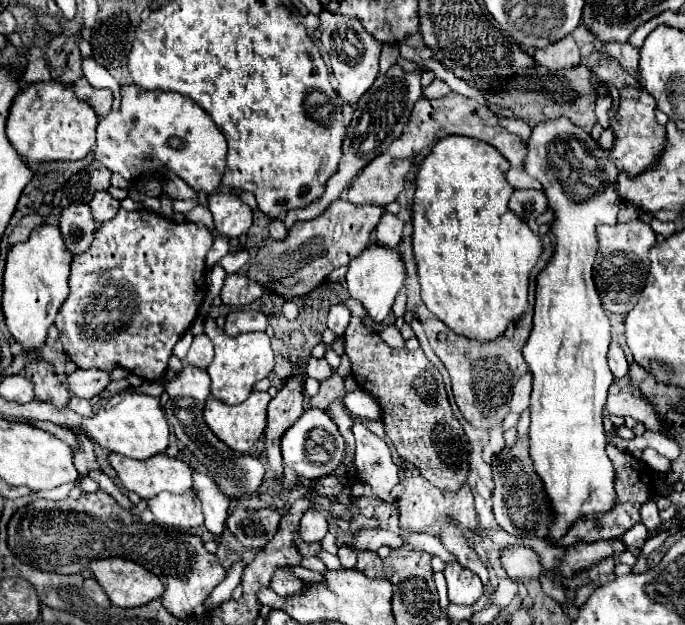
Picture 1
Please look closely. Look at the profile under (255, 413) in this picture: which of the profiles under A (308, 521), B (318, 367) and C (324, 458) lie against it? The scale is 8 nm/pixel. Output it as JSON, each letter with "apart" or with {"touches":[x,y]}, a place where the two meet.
{"A":"apart","B":"apart","C":"apart"}

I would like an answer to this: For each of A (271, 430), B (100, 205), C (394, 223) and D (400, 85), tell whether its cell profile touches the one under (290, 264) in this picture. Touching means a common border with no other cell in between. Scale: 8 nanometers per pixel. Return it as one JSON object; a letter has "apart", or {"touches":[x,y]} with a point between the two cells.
{"A":"apart","B":"apart","C":{"touches":[375,228]},"D":{"touches":[316,215]}}

